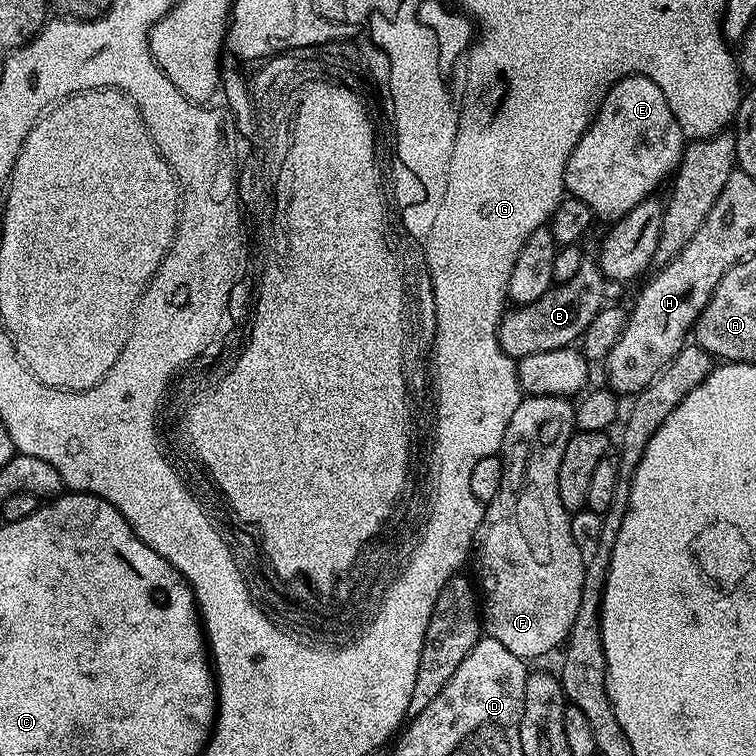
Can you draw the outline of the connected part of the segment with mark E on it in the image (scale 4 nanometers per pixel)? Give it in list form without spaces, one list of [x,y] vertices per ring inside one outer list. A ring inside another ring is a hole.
[[[627,76],[622,78],[606,94],[596,112],[592,124],[582,134],[578,146],[574,146],[574,154],[566,162],[564,187],[575,199],[586,202],[590,210],[597,216],[619,218],[627,216],[634,206],[649,199],[652,192],[664,179],[671,177],[680,166],[684,157],[686,137],[680,123],[674,118],[670,106],[666,102],[666,94],[650,78],[645,76]]]

